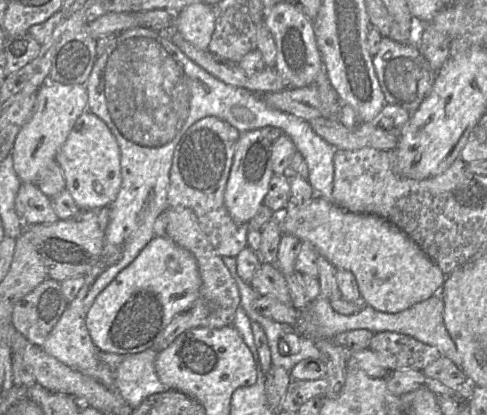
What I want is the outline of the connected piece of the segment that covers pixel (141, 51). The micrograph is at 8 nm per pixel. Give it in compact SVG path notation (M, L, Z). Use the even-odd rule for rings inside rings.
M134 27L118 34L96 58L85 83L87 91L86 110L101 119L113 133L120 149L121 186L116 199L108 206L109 223L105 231L102 254L95 266L84 276L84 284L74 300L68 303L61 318L47 336L41 348L70 368L88 376L104 387L114 390L115 373L103 363L86 326L86 315L96 297L108 286L117 274L127 267L155 236L155 220L169 207L168 187L170 169L175 147L187 129L206 117L217 117L239 132L265 127L276 127L289 136L297 152L301 153L308 166L308 182L317 195L332 201L334 179L334 153L336 148L318 136L310 124L290 113L269 108L255 93L226 84L215 78L187 57L171 41L162 38L156 31Z

